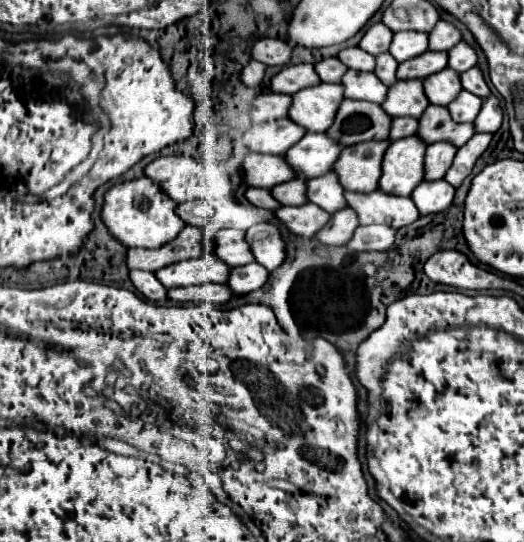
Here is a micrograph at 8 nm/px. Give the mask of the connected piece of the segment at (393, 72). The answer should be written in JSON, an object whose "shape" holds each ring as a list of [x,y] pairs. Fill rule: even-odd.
{"shape":[[[381,53],[377,55],[377,77],[381,77],[381,81],[391,87],[395,81],[397,81],[397,67],[399,67],[399,61],[391,55],[391,53]]]}

